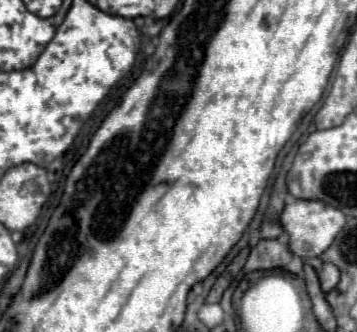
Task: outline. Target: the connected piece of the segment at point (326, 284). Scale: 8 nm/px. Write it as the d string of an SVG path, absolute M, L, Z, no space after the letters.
M323 263L323 267L317 271L323 293L329 293L339 283L339 269L333 263Z

